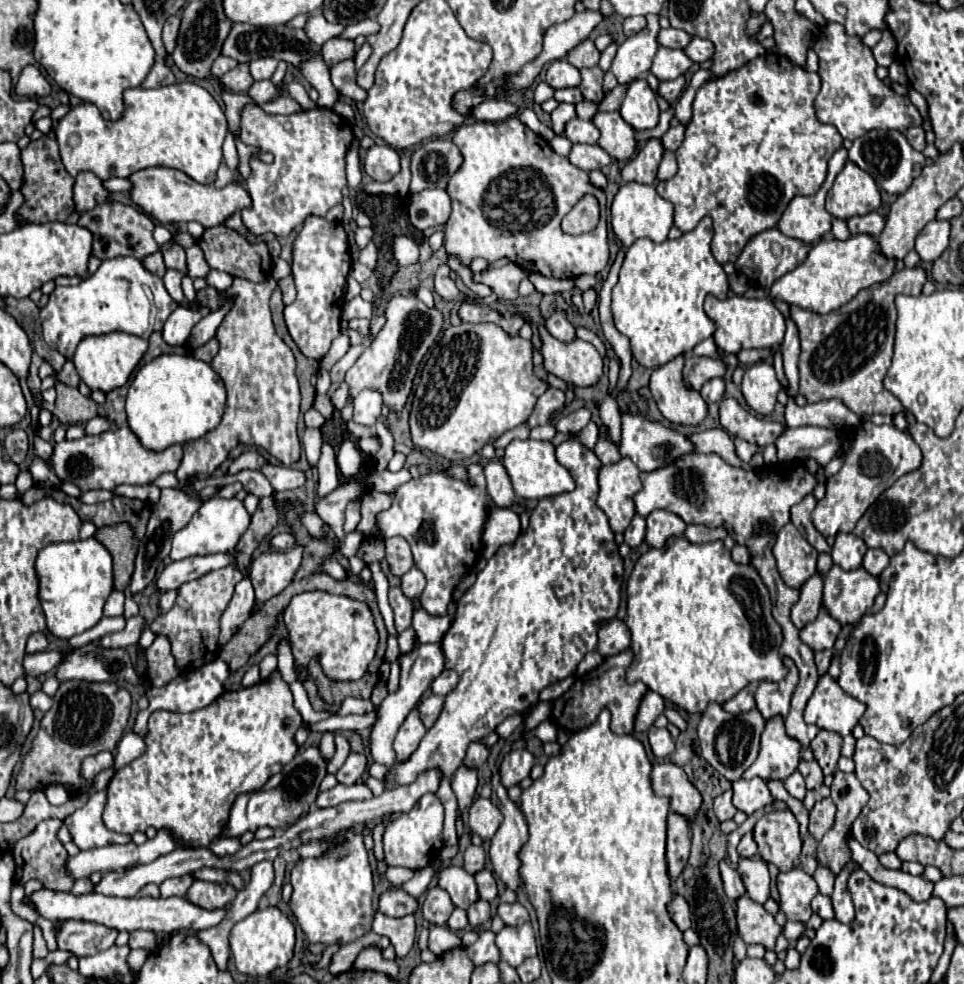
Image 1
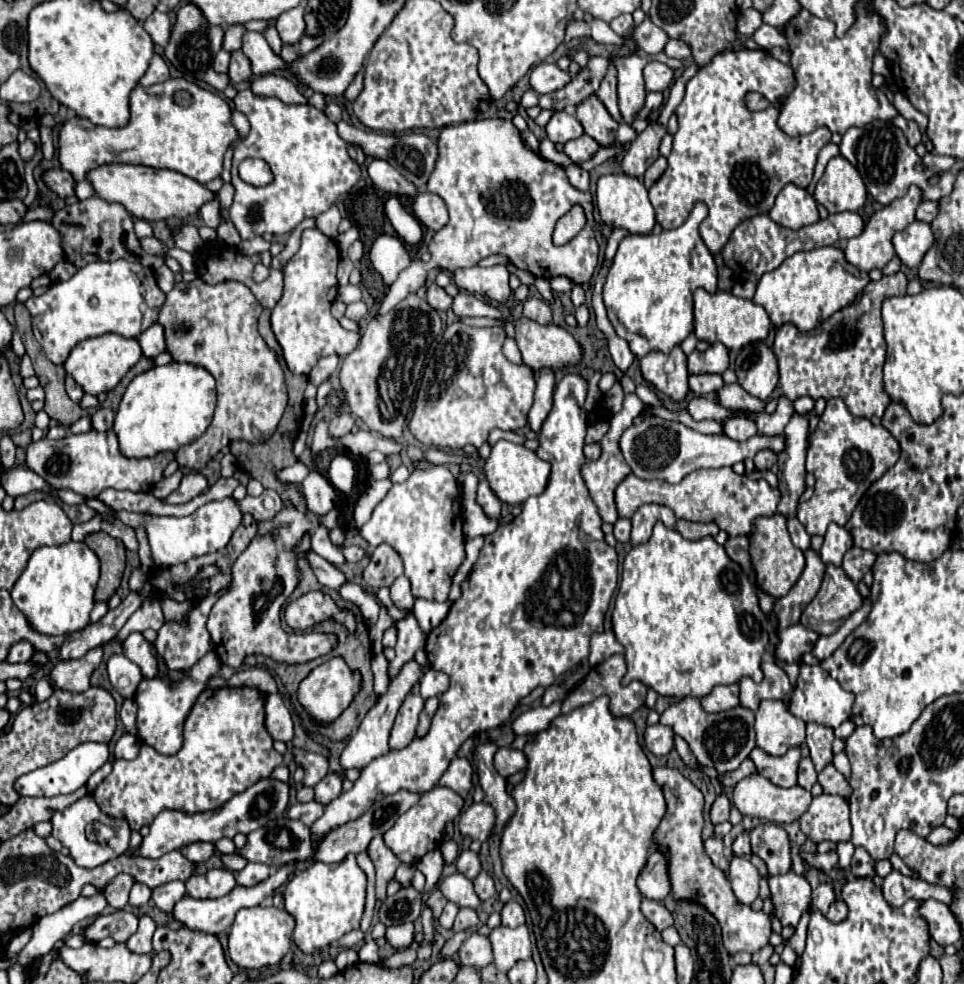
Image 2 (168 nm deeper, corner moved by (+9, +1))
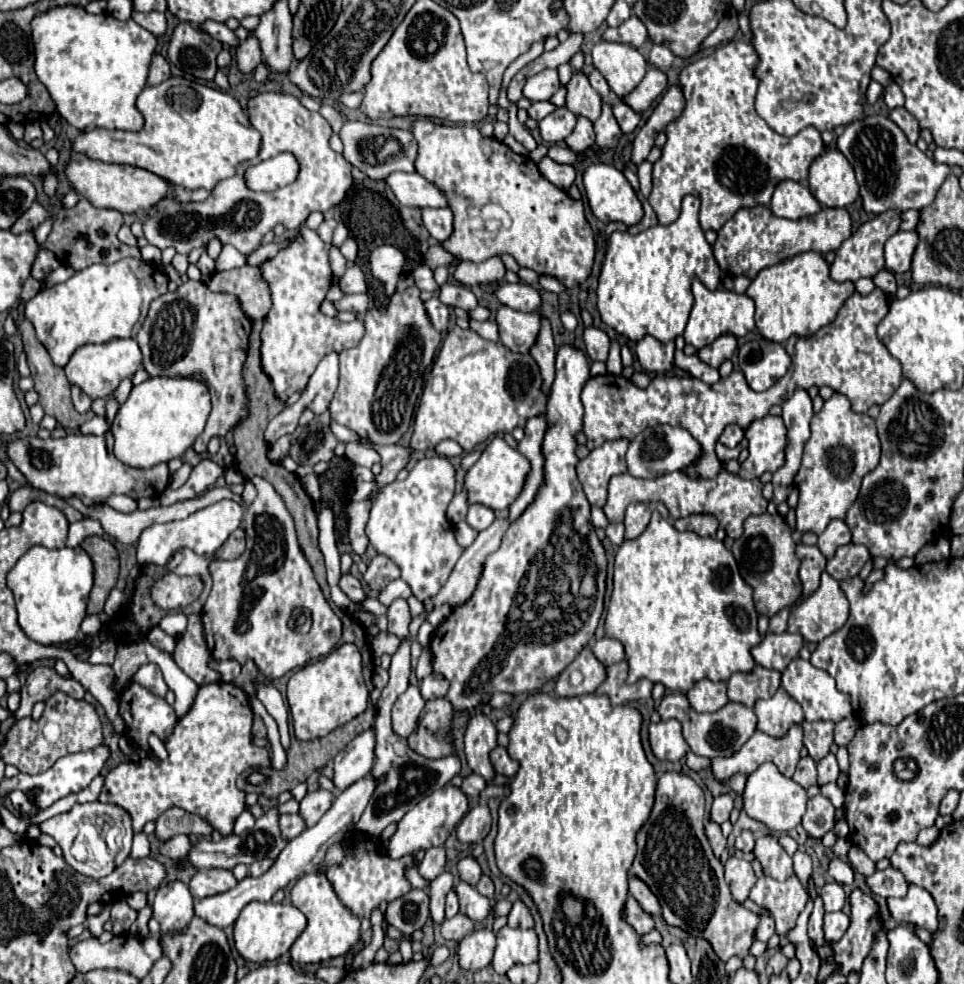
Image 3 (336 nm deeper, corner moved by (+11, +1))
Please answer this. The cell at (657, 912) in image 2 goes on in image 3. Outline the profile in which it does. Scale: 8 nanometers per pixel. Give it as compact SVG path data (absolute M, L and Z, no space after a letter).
M631 895L627 897L625 909L623 909L623 917L627 919L627 923L629 923L639 935L645 935L645 933L649 933L651 929L655 929L653 917L647 915Z

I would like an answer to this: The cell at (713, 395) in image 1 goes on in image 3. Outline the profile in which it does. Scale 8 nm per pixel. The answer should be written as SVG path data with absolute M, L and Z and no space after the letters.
M677 351L675 365L677 365L679 369L687 371L689 375L693 375L693 377L701 379L703 383L715 383L715 381L719 379L719 371L717 371L717 369L713 369L711 365L703 363L703 361L699 359L699 355L697 355L697 353L695 353L695 355L691 355L691 357L687 357L687 355L683 355L681 351Z

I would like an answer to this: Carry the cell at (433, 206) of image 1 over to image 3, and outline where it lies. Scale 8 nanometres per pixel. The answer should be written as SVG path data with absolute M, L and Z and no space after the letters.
M423 209L423 223L433 239L445 241L453 231L453 211L451 209Z

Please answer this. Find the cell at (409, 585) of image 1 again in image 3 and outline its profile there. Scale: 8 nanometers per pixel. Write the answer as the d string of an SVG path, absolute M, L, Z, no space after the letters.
M395 599L391 605L389 605L389 611L387 611L387 633L393 633L397 637L407 637L409 633L409 623L411 623L411 613L409 605L405 599Z

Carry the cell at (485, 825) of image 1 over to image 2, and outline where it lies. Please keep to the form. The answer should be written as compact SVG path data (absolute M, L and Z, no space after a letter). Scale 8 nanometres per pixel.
M473 803L467 809L463 809L459 817L461 833L481 843L489 839L493 823L495 823L495 813L493 807L489 807L487 803Z

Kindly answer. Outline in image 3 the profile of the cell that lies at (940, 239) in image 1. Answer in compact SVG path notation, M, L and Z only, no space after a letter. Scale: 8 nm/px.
M897 231L885 243L885 267L891 273L905 273L905 271L909 271L915 247L917 247L915 231Z

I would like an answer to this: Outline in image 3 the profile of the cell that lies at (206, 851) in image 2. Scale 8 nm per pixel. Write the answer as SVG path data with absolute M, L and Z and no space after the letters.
M175 835L159 845L159 853L169 859L181 859L189 853L189 849L191 849L191 841L187 835Z

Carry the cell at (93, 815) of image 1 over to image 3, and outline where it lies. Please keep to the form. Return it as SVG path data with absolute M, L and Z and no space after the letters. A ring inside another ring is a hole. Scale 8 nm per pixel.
M93 801L91 805L89 803L75 805L69 813L61 813L61 815L55 815L53 819L39 823L39 829L41 829L41 833L47 833L57 841L57 845L63 849L65 861L75 871L79 871L87 877L93 877L93 879L101 879L103 875L109 875L115 867L119 867L129 857L129 851L131 851L131 839L133 839L131 817L121 807L109 805L109 803ZM109 827L113 827L117 831L113 845L107 845L105 833L101 833Z

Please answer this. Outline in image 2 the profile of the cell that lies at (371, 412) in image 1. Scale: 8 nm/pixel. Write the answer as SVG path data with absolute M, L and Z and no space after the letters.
M343 413L343 415L339 415L339 417L335 417L335 419L329 421L329 433L331 433L333 437L341 437L341 435L349 433L349 431L353 429L353 425L355 425L353 415Z

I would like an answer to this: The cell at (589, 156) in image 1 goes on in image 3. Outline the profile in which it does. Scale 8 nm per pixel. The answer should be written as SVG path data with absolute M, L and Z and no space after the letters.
M579 115L577 117L577 125L573 129L573 133L565 139L565 143L575 151L575 153L581 153L581 151L587 151L587 147L591 147L595 141L595 131L593 131L593 123Z

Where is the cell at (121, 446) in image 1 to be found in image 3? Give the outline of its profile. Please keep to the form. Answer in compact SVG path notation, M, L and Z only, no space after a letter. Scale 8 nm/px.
M67 435L63 439L47 441L39 437L21 437L7 445L7 457L25 475L31 487L61 499L77 497L89 507L105 503L113 493L129 495L135 501L141 497L161 497L171 477L167 463L155 465L151 469L133 469L123 465L113 455L109 435Z

